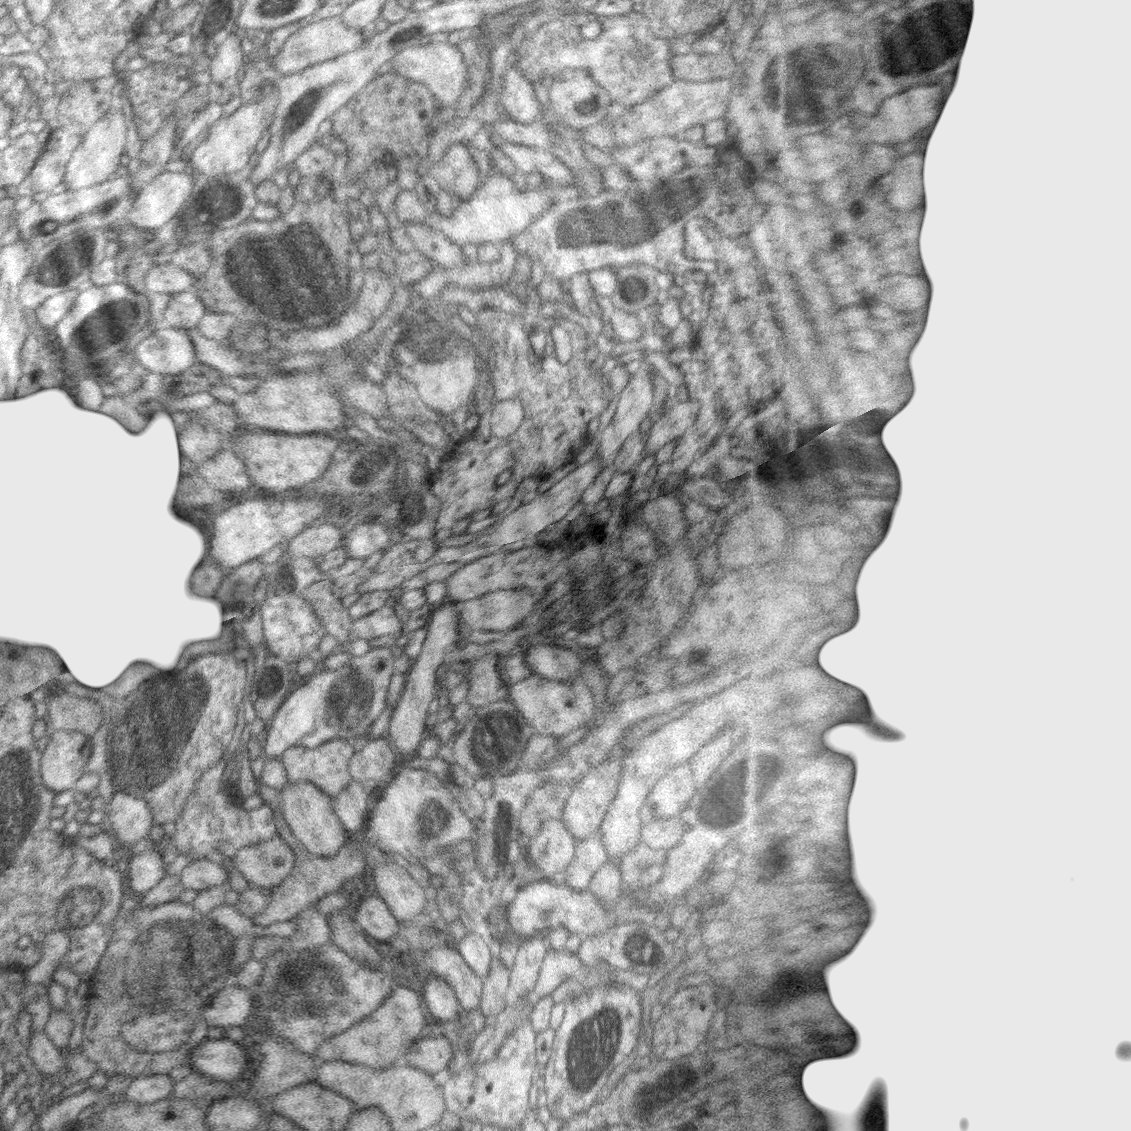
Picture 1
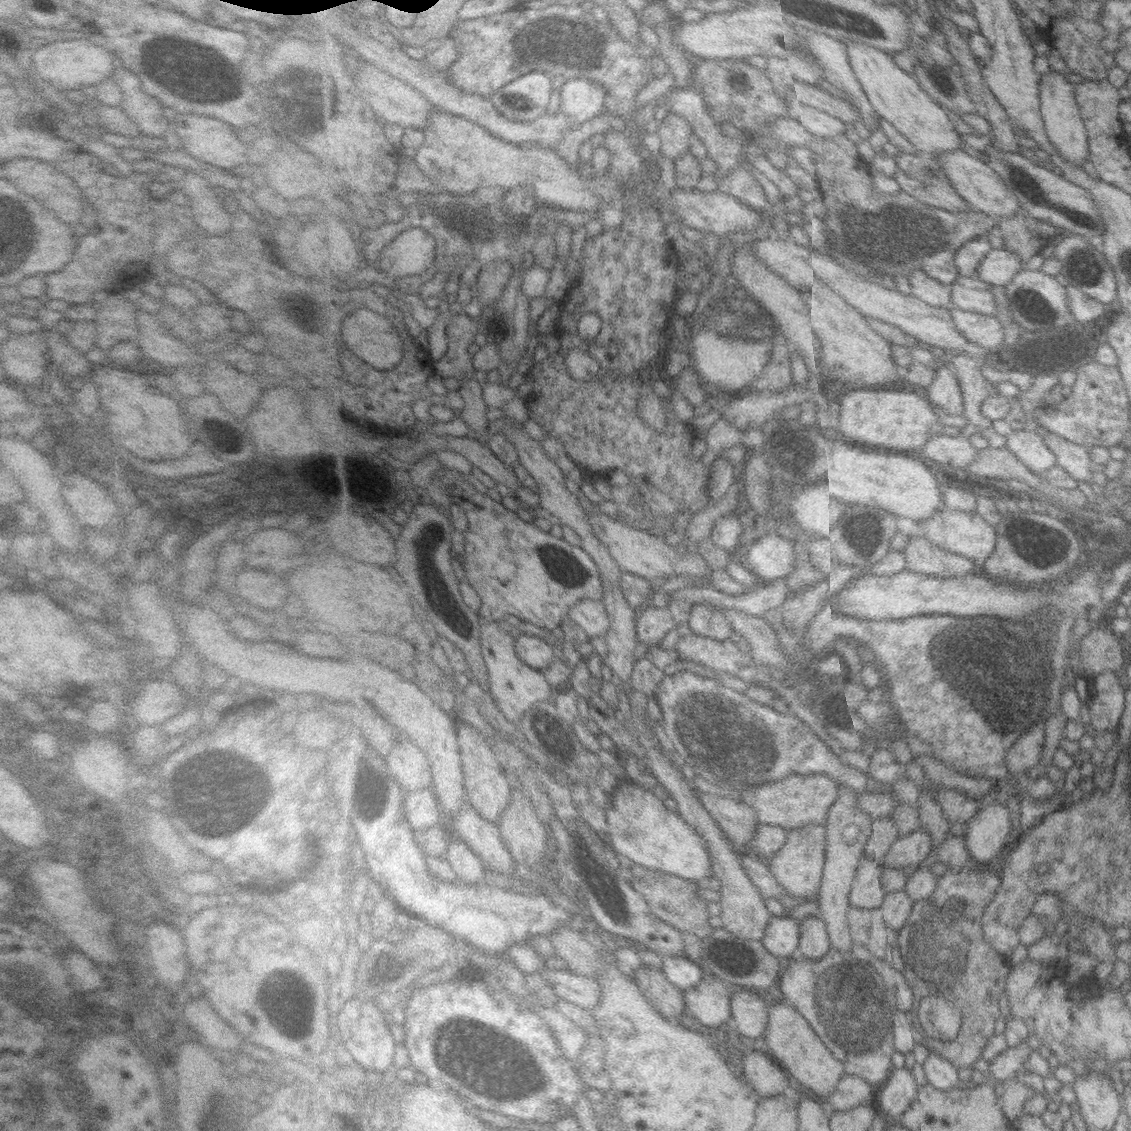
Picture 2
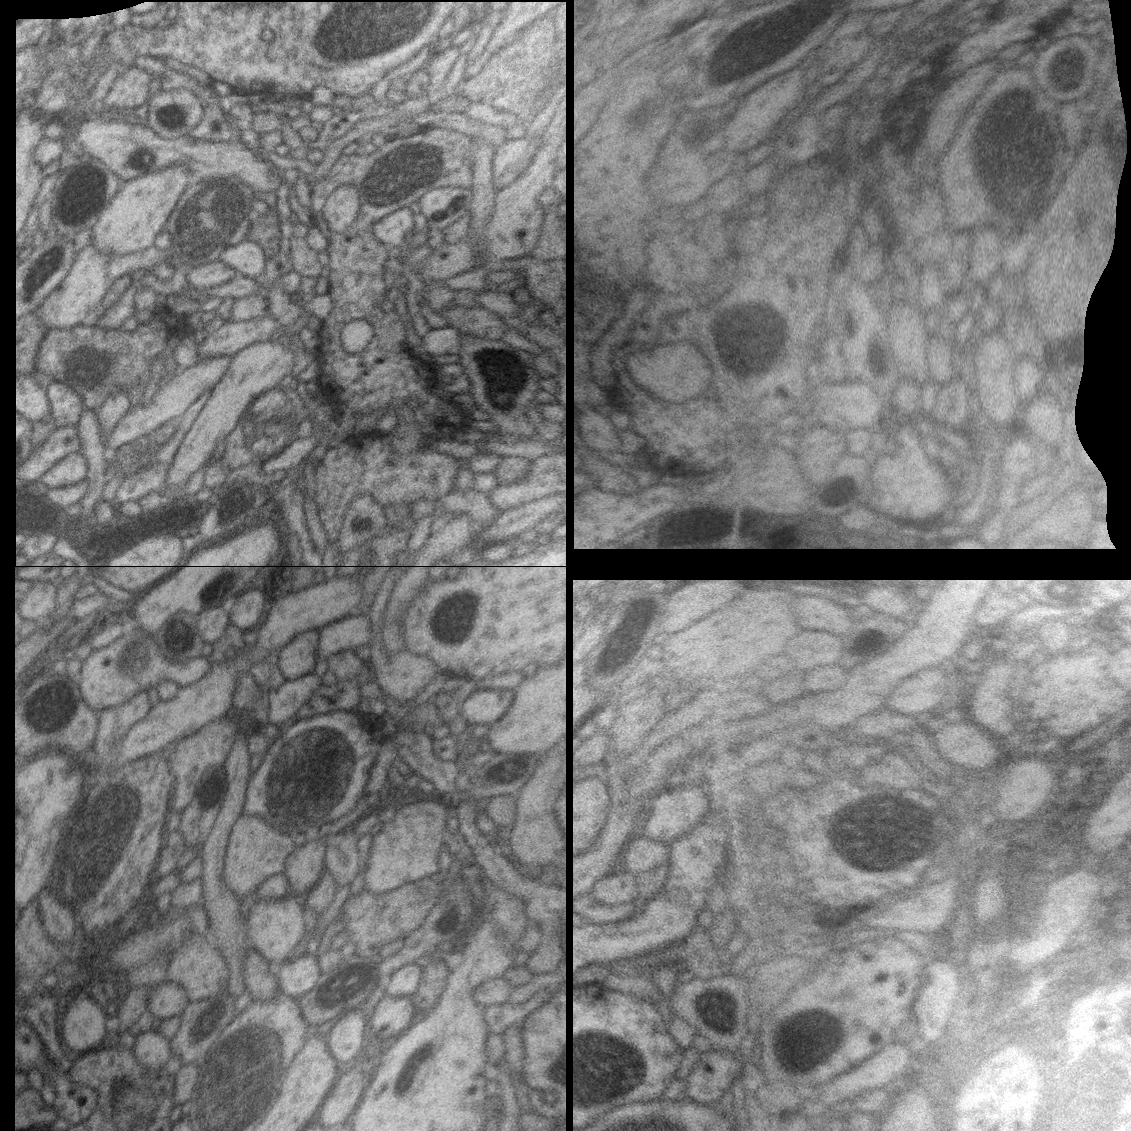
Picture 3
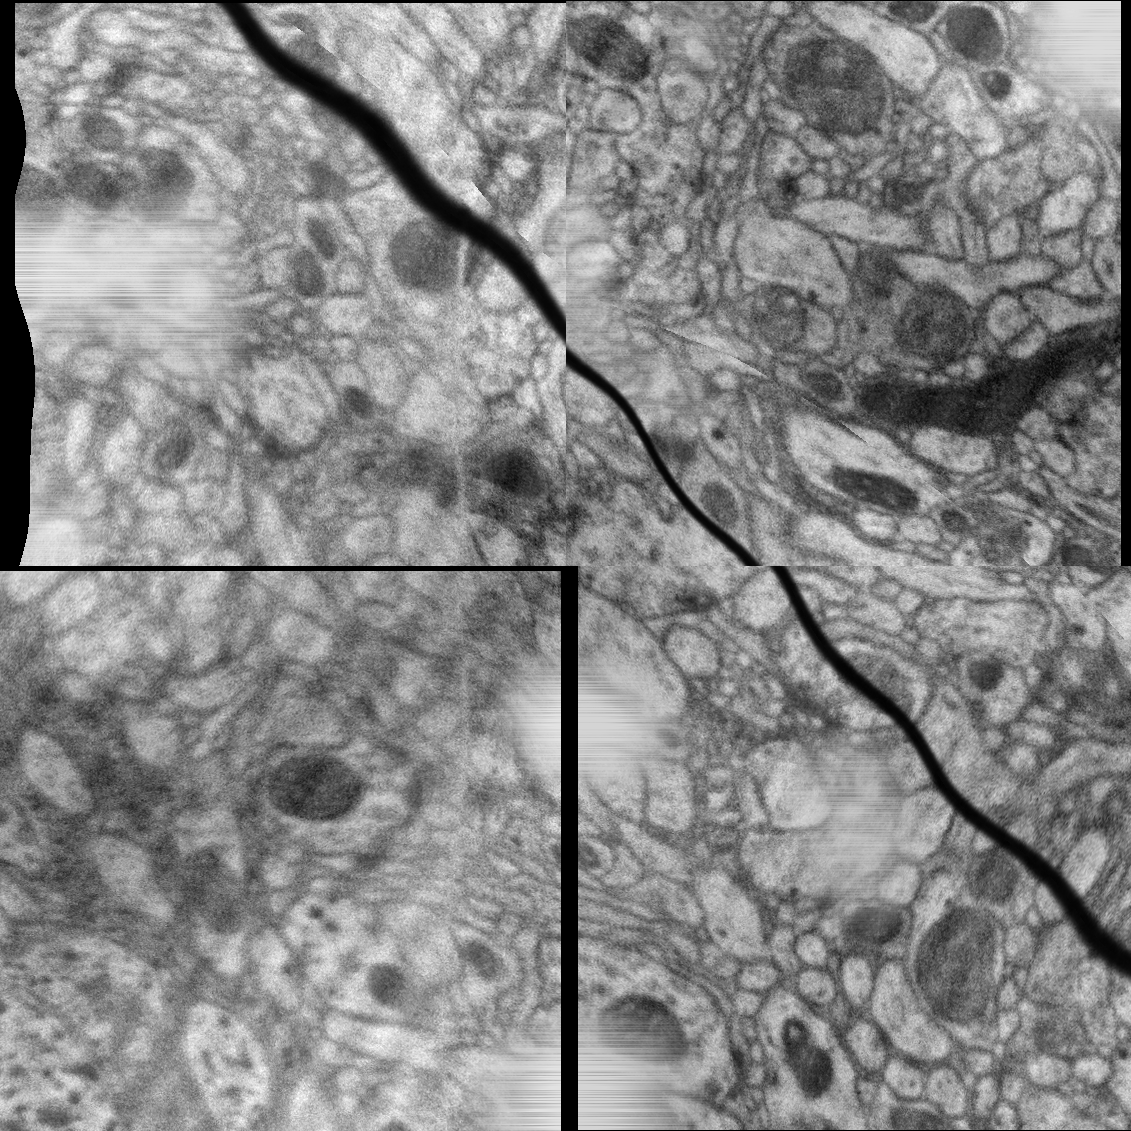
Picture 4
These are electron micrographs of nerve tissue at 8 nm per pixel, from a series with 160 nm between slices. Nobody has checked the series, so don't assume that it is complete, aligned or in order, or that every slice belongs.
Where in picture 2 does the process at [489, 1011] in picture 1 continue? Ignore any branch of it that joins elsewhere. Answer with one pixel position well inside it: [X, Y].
[667, 996]

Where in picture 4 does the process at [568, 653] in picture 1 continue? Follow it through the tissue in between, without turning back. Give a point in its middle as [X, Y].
[696, 655]

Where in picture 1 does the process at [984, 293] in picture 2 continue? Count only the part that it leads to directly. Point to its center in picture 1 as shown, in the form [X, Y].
[185, 308]

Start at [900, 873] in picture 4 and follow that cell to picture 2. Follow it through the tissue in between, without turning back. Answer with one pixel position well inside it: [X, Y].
[783, 937]

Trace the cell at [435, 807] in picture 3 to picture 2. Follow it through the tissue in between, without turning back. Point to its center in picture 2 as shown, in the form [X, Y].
[648, 833]

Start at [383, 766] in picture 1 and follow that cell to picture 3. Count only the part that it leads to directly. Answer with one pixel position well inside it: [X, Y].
[304, 867]

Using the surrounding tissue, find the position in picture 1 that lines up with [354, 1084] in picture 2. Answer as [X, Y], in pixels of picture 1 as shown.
[696, 1074]

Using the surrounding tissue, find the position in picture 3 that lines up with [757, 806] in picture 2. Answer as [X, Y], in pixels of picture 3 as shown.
[290, 847]

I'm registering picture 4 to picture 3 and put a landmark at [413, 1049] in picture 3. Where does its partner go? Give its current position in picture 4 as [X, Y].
[812, 1025]

